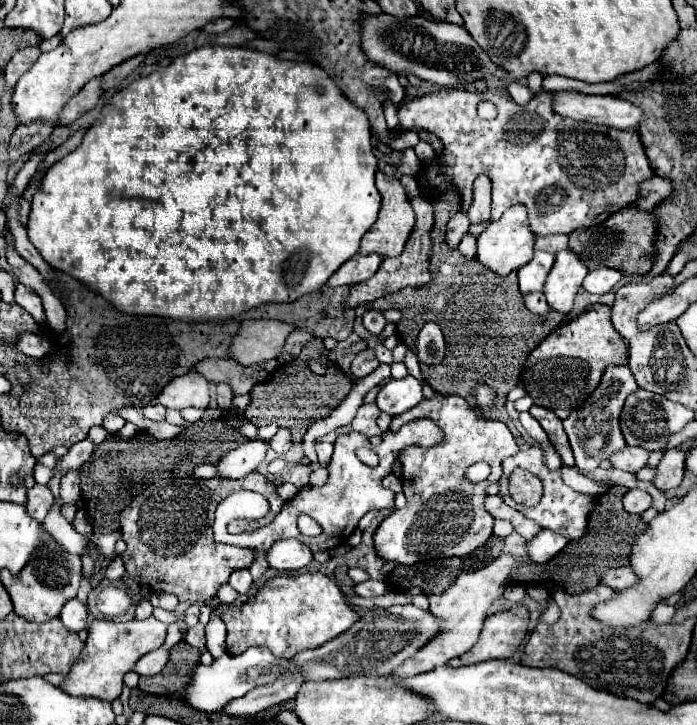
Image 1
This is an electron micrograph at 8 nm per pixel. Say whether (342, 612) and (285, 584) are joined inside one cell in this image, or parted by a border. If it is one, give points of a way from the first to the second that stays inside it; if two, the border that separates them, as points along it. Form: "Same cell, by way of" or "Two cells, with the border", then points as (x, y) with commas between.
Same cell, by way of (313, 596)

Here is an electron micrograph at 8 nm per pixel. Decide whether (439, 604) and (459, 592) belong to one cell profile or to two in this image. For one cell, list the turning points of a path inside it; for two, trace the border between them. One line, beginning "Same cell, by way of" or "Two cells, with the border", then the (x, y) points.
Same cell, by way of (449, 598)

